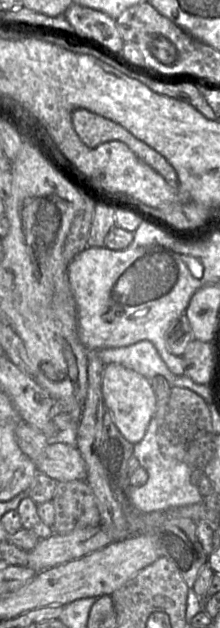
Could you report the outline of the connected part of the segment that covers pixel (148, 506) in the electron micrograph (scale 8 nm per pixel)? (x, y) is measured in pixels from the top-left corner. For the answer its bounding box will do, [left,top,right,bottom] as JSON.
[130,416,204,513]

